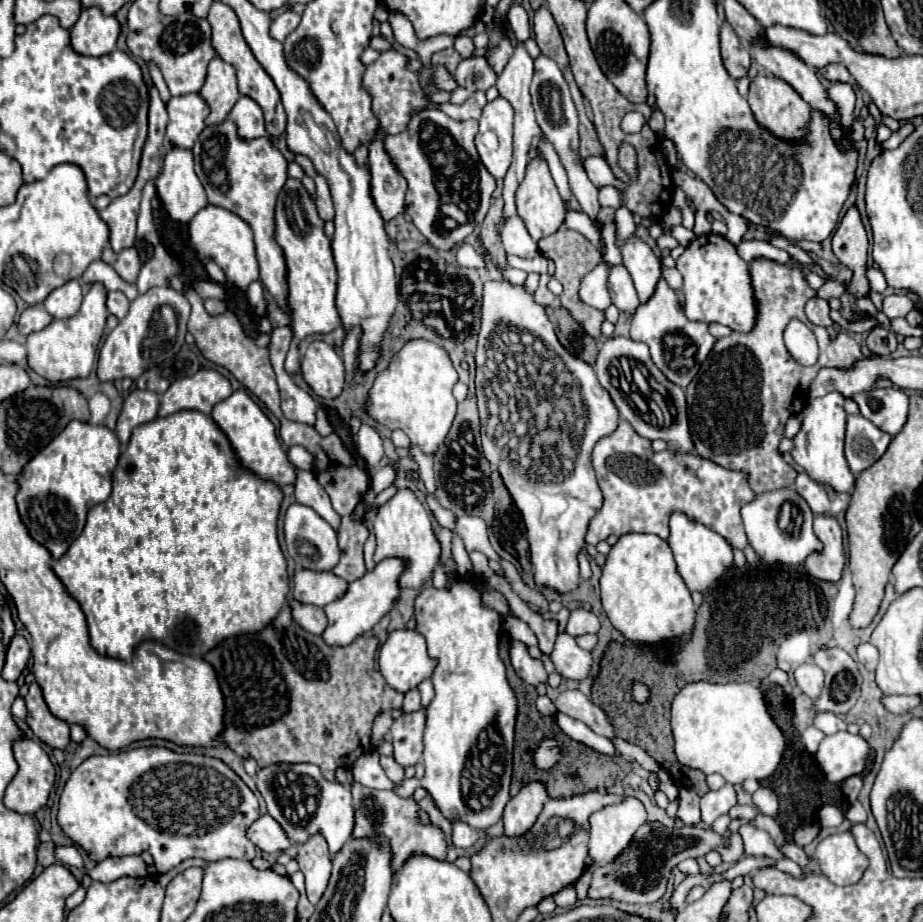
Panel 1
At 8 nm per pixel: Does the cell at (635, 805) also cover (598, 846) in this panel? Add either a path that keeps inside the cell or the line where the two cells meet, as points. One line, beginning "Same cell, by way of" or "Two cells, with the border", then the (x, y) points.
Same cell, by way of (613, 821)

